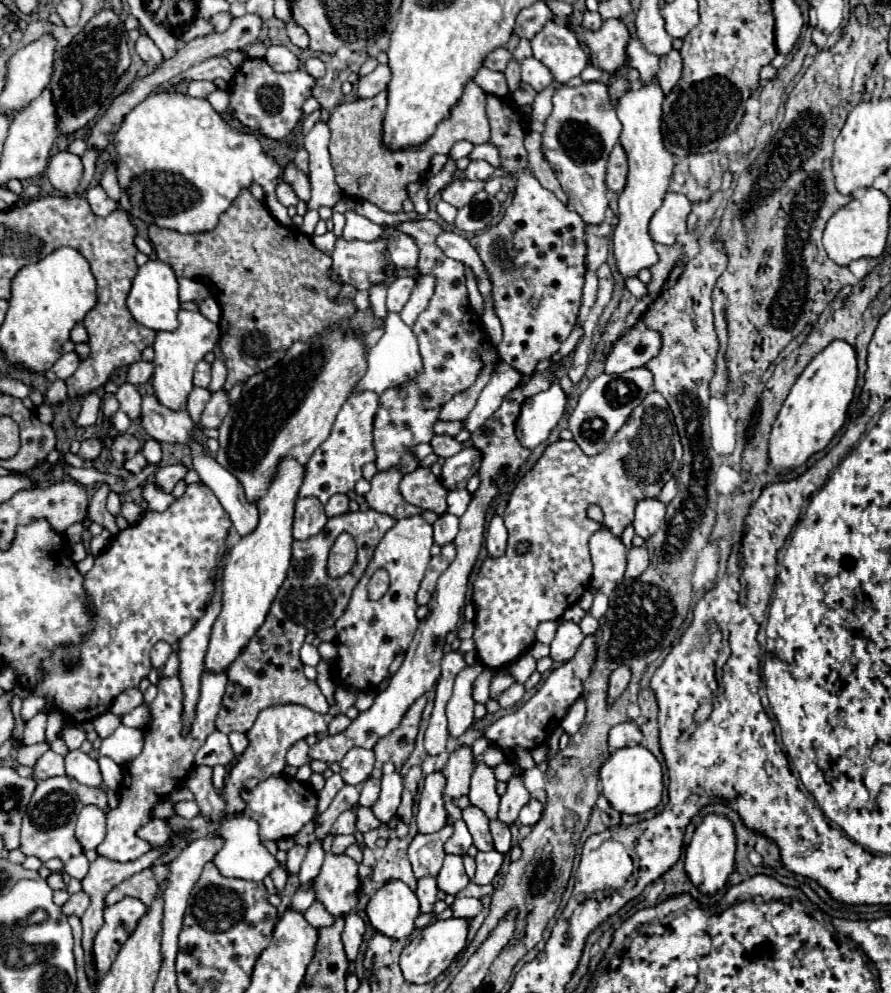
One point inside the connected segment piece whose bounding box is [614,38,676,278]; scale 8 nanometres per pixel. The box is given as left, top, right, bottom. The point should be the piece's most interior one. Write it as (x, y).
(650, 165)

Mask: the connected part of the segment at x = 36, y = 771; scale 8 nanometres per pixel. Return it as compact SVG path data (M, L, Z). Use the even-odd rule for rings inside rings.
M48 750L34 764L32 774L34 774L36 780L46 780L46 778L52 778L52 776L64 776L64 758L60 754Z

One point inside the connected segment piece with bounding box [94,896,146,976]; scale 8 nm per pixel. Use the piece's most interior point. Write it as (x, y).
(120, 919)

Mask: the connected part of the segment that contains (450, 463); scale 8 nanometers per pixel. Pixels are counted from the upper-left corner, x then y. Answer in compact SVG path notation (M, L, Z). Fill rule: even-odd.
M468 446L462 448L456 456L448 458L442 466L442 484L448 490L458 490L458 488L466 488L468 478L476 472L476 464L480 466L482 454Z

